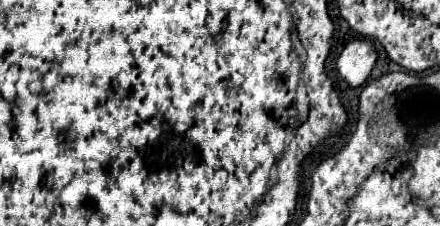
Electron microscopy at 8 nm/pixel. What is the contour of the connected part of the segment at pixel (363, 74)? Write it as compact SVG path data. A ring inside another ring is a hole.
M354 39L344 47L338 59L338 73L352 87L360 87L370 77L376 61L378 61L378 51L374 43L368 39Z

